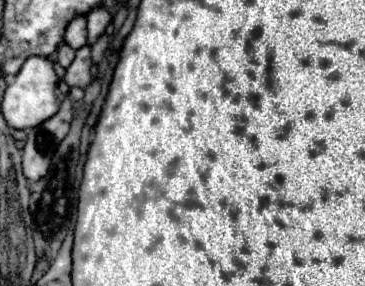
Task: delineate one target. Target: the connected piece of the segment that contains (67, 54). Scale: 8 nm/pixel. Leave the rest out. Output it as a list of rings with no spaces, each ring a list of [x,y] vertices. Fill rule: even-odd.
[[[60,44],[60,48],[58,48],[58,64],[62,66],[62,68],[68,68],[70,64],[72,64],[72,60],[74,60],[74,48],[70,48],[68,44]]]

